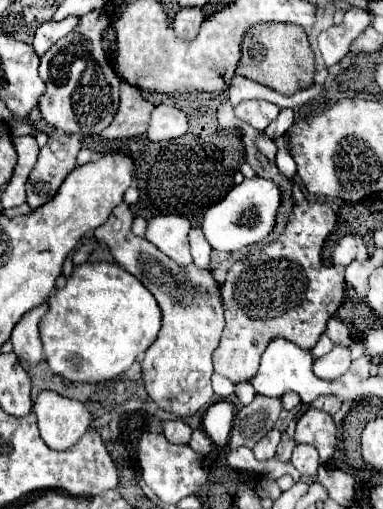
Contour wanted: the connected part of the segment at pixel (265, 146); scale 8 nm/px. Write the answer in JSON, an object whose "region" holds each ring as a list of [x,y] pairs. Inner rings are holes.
{"region":[[[260,136],[258,142],[256,142],[256,146],[258,146],[258,150],[260,150],[264,156],[268,156],[270,160],[274,160],[274,156],[276,156],[276,144],[274,144],[268,136]]]}

